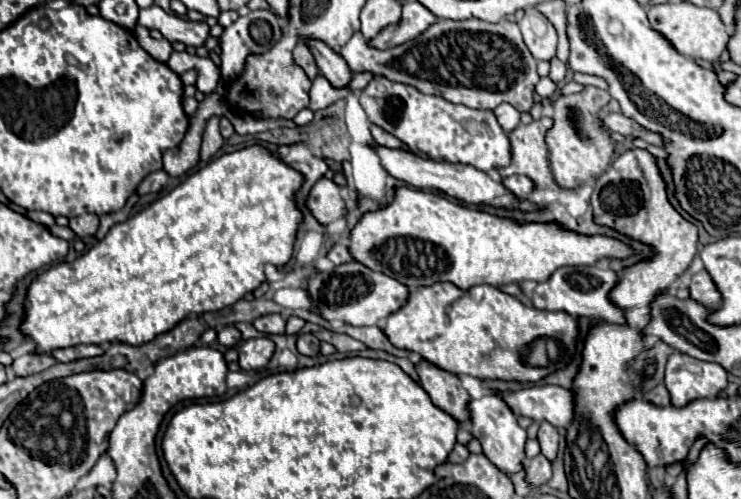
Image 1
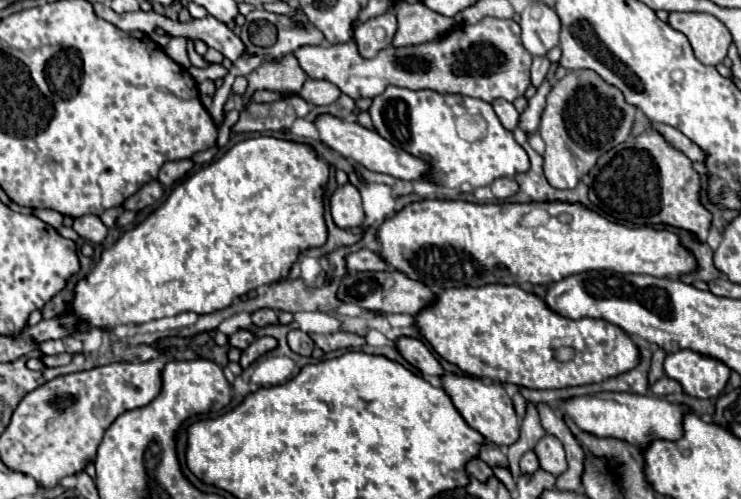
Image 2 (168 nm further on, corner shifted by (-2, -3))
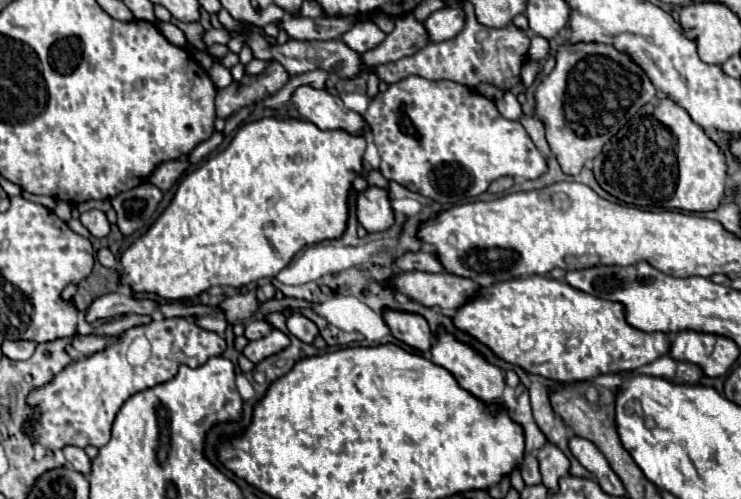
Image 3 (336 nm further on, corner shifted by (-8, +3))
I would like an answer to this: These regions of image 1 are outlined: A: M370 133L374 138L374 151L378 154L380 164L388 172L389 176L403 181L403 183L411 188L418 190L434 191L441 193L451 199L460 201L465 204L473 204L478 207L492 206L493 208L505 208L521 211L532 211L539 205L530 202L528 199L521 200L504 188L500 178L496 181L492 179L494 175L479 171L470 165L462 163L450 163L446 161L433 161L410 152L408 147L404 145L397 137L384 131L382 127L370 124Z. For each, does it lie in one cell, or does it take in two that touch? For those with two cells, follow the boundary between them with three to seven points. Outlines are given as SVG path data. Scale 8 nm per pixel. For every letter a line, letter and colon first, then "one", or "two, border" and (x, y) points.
A: two, border (375, 143), (377, 142), (390, 148), (403, 148), (407, 150)

